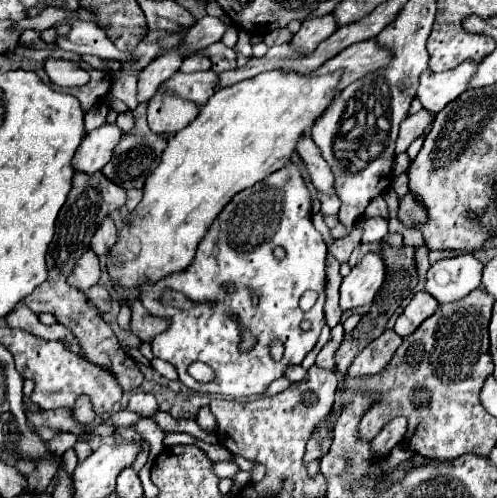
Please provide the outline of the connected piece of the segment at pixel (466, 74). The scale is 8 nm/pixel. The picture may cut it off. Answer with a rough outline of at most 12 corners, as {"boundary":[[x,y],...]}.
{"boundary":[[479,63],[425,71],[417,99],[441,111],[467,89]]}

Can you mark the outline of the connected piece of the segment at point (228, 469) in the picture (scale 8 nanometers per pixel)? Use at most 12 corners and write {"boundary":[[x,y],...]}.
{"boundary":[[216,462],[213,472],[233,478],[240,471],[233,462]]}

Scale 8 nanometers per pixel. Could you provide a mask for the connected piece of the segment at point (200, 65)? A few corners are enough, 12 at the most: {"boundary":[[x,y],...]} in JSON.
{"boundary":[[189,55],[183,59],[181,71],[195,73],[211,69],[205,55]]}

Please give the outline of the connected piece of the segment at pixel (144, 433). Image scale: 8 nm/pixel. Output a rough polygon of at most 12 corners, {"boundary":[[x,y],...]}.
{"boundary":[[139,419],[135,433],[151,445],[149,461],[163,449],[163,431],[153,419]]}

